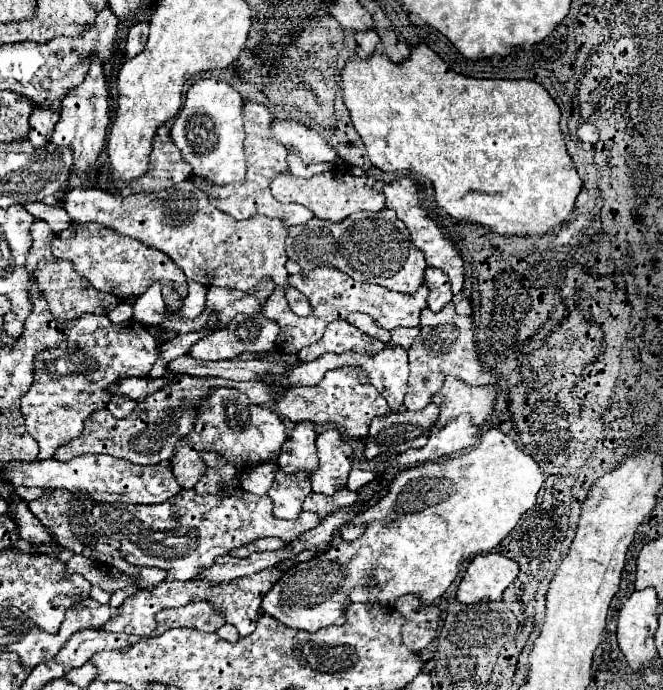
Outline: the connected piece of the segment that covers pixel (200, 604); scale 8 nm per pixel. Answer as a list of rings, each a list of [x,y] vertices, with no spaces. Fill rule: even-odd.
[[[194,601],[186,607],[176,607],[176,609],[162,609],[156,615],[156,631],[152,631],[150,637],[162,635],[166,629],[174,627],[188,627],[188,629],[198,629],[198,631],[218,631],[226,619],[222,613],[210,607],[206,601]]]

